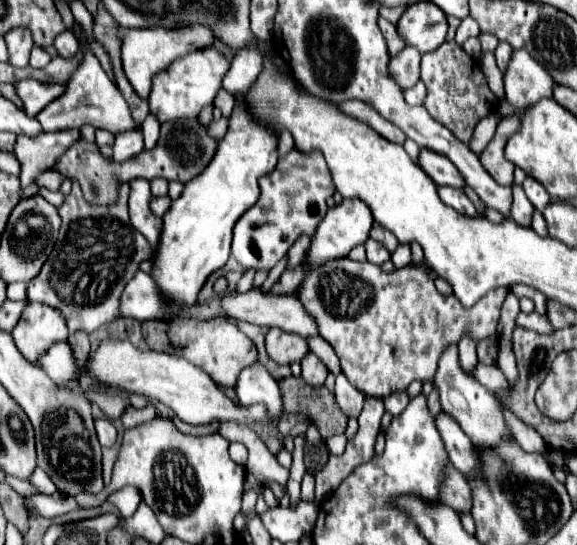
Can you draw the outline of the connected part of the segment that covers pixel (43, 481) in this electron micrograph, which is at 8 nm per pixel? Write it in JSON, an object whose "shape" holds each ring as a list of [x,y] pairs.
{"shape":[[[40,468],[34,470],[34,474],[28,478],[28,482],[36,488],[36,494],[46,494],[46,496],[50,496],[50,494],[58,492],[58,488],[54,486],[54,482],[52,482],[52,480],[46,476],[46,472],[42,472]]]}

